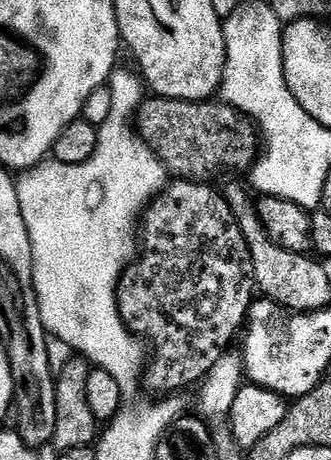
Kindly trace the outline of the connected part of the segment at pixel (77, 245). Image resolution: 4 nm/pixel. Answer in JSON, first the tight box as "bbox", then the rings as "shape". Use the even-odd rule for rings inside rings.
{"bbox":[18,68,169,387],"shape":[[[116,68],[111,71],[109,79],[109,87],[112,92],[112,111],[101,126],[99,132],[99,144],[97,152],[89,160],[85,160],[85,164],[61,164],[54,160],[44,161],[33,170],[28,170],[18,179],[19,187],[19,203],[21,204],[21,216],[25,216],[25,228],[29,232],[29,240],[33,248],[33,256],[35,257],[35,291],[37,292],[37,300],[39,301],[39,311],[41,312],[41,320],[43,327],[49,331],[53,337],[60,337],[69,344],[76,355],[82,356],[92,367],[109,372],[109,376],[113,376],[117,380],[117,384],[126,387],[131,381],[138,379],[141,374],[140,366],[144,361],[143,354],[139,350],[131,350],[131,345],[137,342],[134,334],[128,330],[126,324],[121,320],[119,315],[119,305],[117,304],[116,290],[119,289],[119,279],[123,277],[124,270],[127,269],[129,263],[136,257],[137,244],[133,242],[133,234],[137,232],[137,223],[140,221],[144,210],[151,204],[152,198],[156,198],[158,194],[162,194],[169,182],[169,171],[164,166],[154,150],[143,141],[142,137],[130,126],[131,117],[140,113],[141,107],[145,102],[144,83],[141,81],[138,73],[130,74],[127,70]]]}

